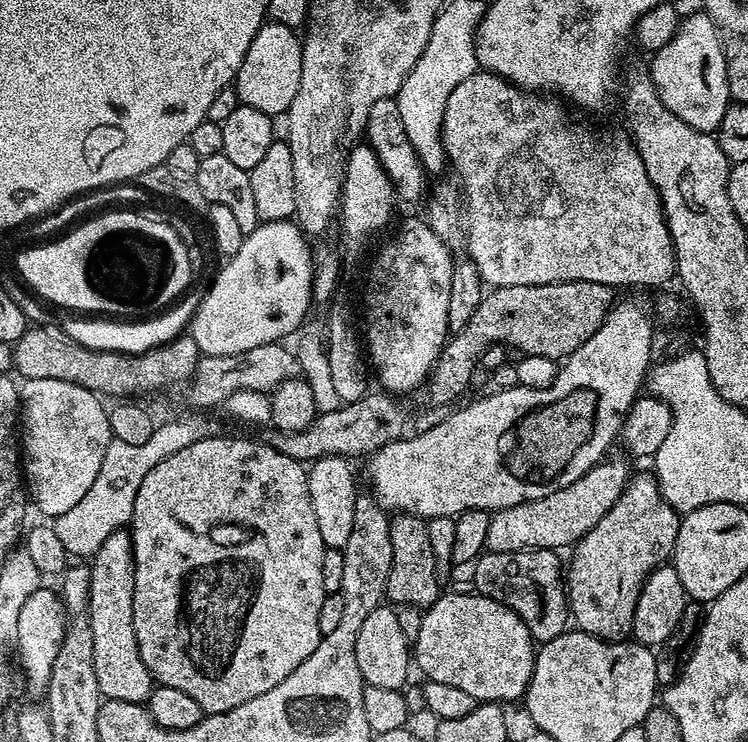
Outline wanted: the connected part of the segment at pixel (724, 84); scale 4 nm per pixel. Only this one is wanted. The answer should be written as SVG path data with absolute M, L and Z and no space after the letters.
M704 11L683 17L674 38L655 52L651 60L652 81L666 110L678 114L678 118L682 118L686 126L694 126L694 130L715 133L729 108L730 97L726 58L712 19Z

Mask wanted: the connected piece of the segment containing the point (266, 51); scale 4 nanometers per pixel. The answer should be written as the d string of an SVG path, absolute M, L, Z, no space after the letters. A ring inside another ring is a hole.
M273 22L263 24L254 34L242 66L238 66L234 87L241 104L254 106L254 110L262 110L262 114L273 118L283 117L290 102L294 102L294 94L298 94L298 86L302 86L303 49L297 29Z

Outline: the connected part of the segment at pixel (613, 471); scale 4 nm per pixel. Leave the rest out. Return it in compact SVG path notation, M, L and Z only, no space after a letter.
M605 459L594 465L578 482L546 494L546 498L534 498L518 506L497 508L488 517L486 548L489 552L521 552L535 548L553 550L571 549L618 502L622 490L628 485L630 471L624 460Z

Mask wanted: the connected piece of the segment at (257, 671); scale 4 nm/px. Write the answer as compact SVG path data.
M213 434L207 440L194 442L194 446L186 446L186 450L178 450L178 454L170 454L170 458L158 462L158 466L154 466L154 470L150 470L150 474L146 474L146 478L142 478L142 486L138 486L138 498L134 498L130 535L134 550L134 566L136 567L134 570L134 638L138 638L138 654L142 654L142 662L157 685L174 686L174 690L182 690L182 694L190 694L190 698L194 698L194 702L198 702L198 706L202 706L202 710L206 714L225 712L234 710L234 706L242 706L242 702L250 702L250 698L258 698L258 694L266 694L266 690L274 690L274 686L278 686L278 682L282 682L282 678L290 678L290 674L294 674L294 670L298 670L298 666L302 666L302 662L306 662L306 658L310 658L310 654L314 654L321 638L318 630L318 610L326 595L322 580L322 556L326 547L317 527L317 519L314 518L314 507L310 502L308 468L301 461L274 450L266 442L260 441L259 444L256 440L235 440L232 436Z

